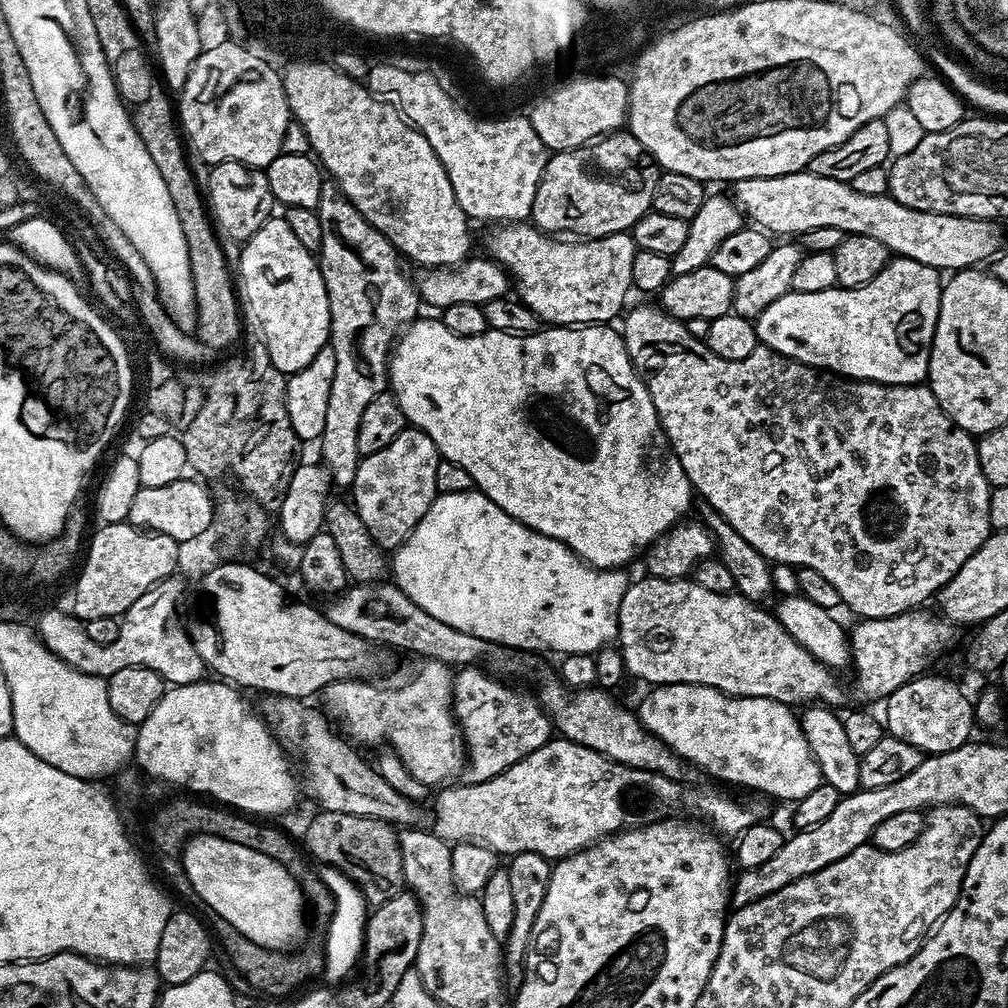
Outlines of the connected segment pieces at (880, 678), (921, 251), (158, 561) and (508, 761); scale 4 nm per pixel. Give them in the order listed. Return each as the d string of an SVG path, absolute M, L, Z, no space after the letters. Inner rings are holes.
M913 610L903 612L890 618L878 618L877 620L861 619L860 625L850 632L850 647L852 650L851 663L856 664L856 684L860 692L868 700L883 701L898 686L902 686L907 680L913 680L925 671L924 668L935 656L940 656L956 640L957 629L952 621L944 619L935 611Z
M807 170L782 174L778 178L737 180L731 188L731 199L736 201L745 217L755 227L777 237L780 235L780 238L796 238L808 231L834 227L846 234L878 238L889 253L914 258L914 262L922 262L937 270L983 265L1002 248L996 220L914 210L910 206L902 206L887 194L858 194L851 183L834 178L818 178L818 174Z
M127 522L123 524L100 524L92 536L92 545L88 548L88 557L84 560L84 569L76 580L76 597L72 600L71 615L86 622L90 618L107 616L123 617L124 612L142 598L142 594L153 591L167 576L176 576L178 568L178 550L180 541L166 534L145 532Z
M464 666L455 673L452 683L452 702L454 715L464 737L466 763L462 769L462 780L466 784L486 782L498 774L502 774L510 766L514 766L526 754L534 754L538 746L548 743L554 736L554 725L547 712L544 711L535 695L520 696L516 688L511 688L503 679L495 675L487 676L480 666Z

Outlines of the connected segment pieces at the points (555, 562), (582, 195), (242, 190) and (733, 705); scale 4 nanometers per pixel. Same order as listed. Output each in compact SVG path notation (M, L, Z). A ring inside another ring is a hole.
M478 490L439 494L418 526L390 556L391 579L426 614L505 648L541 648L564 656L590 656L607 648L620 634L620 603L630 583L627 571L594 568L576 553L510 518L502 506L490 502Z
M627 130L601 136L581 148L552 152L538 184L538 194L534 196L531 223L541 232L571 234L576 238L599 238L615 232L628 232L651 209L654 186L658 186L661 171L642 142Z
M238 162L211 165L206 204L215 227L223 235L243 242L252 237L273 215L274 201L267 171Z
M701 684L653 687L638 709L640 720L670 750L696 764L709 777L741 784L780 800L795 802L822 782L820 767L806 742L800 716L770 698L731 696Z

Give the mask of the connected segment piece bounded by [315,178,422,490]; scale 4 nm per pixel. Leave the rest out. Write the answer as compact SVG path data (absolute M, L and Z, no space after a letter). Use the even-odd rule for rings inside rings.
M325 179L322 198L316 208L318 222L322 222L322 246L318 253L318 263L322 282L326 286L326 298L330 302L330 330L328 338L334 350L334 382L330 382L330 398L326 402L326 426L318 441L319 459L328 469L331 483L344 490L351 489L354 474L362 457L358 454L358 425L366 406L374 402L378 394L389 391L388 361L390 353L400 335L413 320L421 315L422 301L415 283L400 269L402 263L395 246L390 243L342 194L335 180Z

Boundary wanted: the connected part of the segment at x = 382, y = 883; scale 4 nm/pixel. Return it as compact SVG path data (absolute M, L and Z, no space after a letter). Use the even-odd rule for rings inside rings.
M323 810L317 813L304 832L305 845L303 844L313 861L321 860L321 865L337 868L342 874L346 874L346 878L356 883L356 889L372 906L390 902L390 898L405 891L400 838L393 825L385 820L358 814L338 814Z

